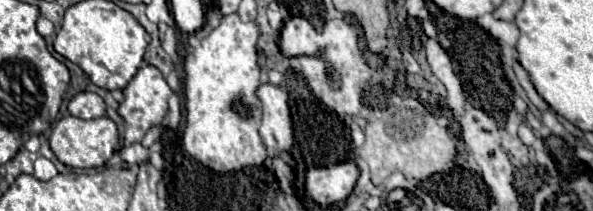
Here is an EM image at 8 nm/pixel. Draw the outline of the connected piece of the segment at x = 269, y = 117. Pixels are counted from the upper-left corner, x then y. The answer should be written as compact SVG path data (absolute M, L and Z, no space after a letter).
M272 82L260 84L256 90L256 96L262 102L262 126L260 136L268 150L290 150L292 146L292 120L288 110L288 94L274 86Z

